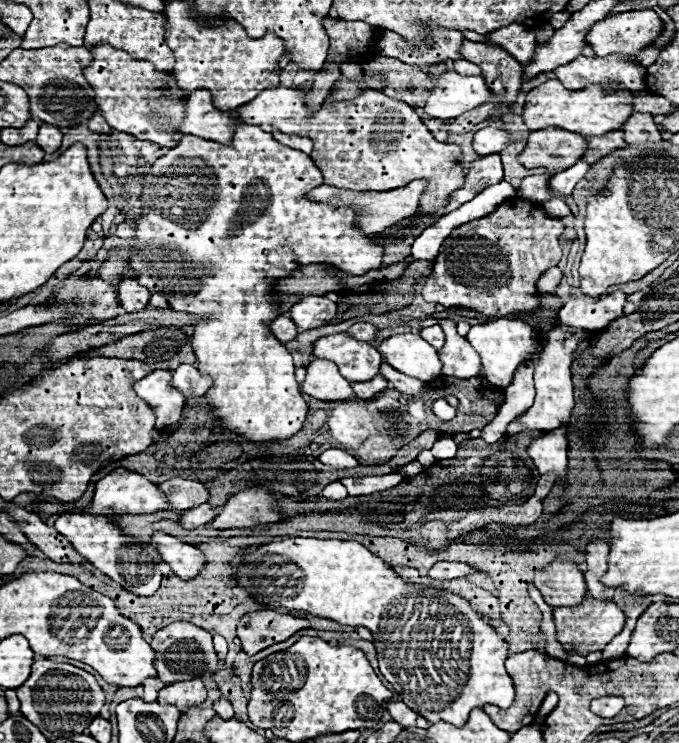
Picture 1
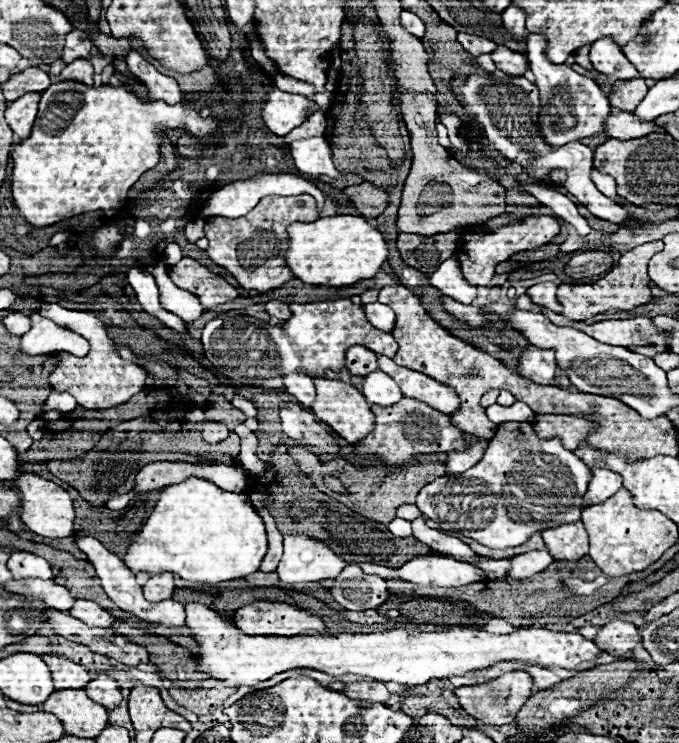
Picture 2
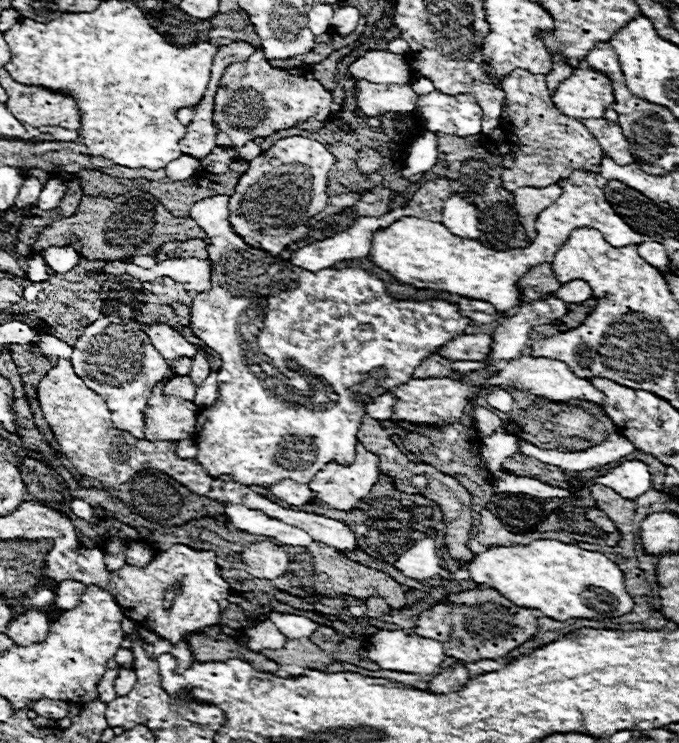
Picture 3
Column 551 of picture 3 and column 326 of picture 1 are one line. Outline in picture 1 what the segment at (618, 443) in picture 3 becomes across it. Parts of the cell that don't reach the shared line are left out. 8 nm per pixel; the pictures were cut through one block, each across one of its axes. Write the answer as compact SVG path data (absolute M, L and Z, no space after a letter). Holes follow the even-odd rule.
M330 448L330 450L326 450L326 452L322 452L318 456L318 460L322 464L328 464L328 466L338 468L338 470L342 470L342 468L356 468L358 466L358 460L354 456L350 456L342 448Z

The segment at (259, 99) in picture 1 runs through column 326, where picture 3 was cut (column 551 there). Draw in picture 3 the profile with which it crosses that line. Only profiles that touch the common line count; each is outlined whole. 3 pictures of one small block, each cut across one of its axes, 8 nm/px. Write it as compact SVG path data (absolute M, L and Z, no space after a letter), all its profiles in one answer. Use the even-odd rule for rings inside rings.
M514 70L510 72L504 82L502 82L502 90L506 94L504 98L504 120L502 122L502 128L508 136L516 136L516 138L510 138L510 142L514 142L516 146L530 146L534 150L530 150L530 154L522 154L520 158L526 158L528 166L522 166L522 164L514 164L514 168L506 166L504 162L504 172L502 172L502 188L514 192L518 188L524 188L524 186L532 186L532 188L544 188L544 186L550 186L554 182L558 182L560 178L568 178L574 170L596 170L604 158L604 152L598 144L598 140L594 136L590 136L590 132L584 128L582 122L562 114L554 102L550 100L550 94L548 94L548 88L546 88L546 80L542 74L530 74L528 70Z

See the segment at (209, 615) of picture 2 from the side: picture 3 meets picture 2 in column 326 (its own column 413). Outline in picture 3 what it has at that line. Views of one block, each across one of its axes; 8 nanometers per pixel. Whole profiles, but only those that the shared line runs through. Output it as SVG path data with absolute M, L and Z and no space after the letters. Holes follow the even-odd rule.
M380 630L370 638L368 658L376 662L382 670L396 670L396 672L408 672L408 674L434 674L436 668L446 660L446 654L438 640L408 636L402 630Z

